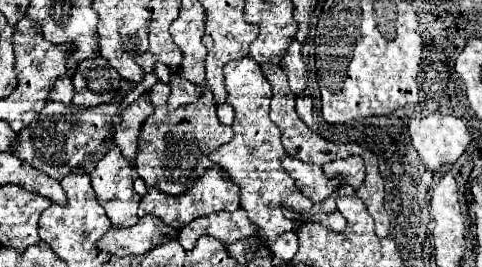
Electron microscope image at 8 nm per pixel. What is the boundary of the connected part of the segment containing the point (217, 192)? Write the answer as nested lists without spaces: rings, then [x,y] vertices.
[[[213,166],[209,170],[205,170],[205,174],[193,184],[193,188],[189,188],[187,192],[179,194],[179,196],[171,196],[161,192],[157,186],[147,188],[147,194],[141,198],[139,204],[139,214],[155,214],[157,218],[161,218],[167,226],[173,226],[177,230],[181,230],[183,226],[187,226],[191,220],[199,218],[199,216],[209,216],[211,212],[219,212],[219,210],[237,210],[239,208],[239,186],[235,182],[231,182],[229,178],[223,176],[225,170],[221,166]]]

